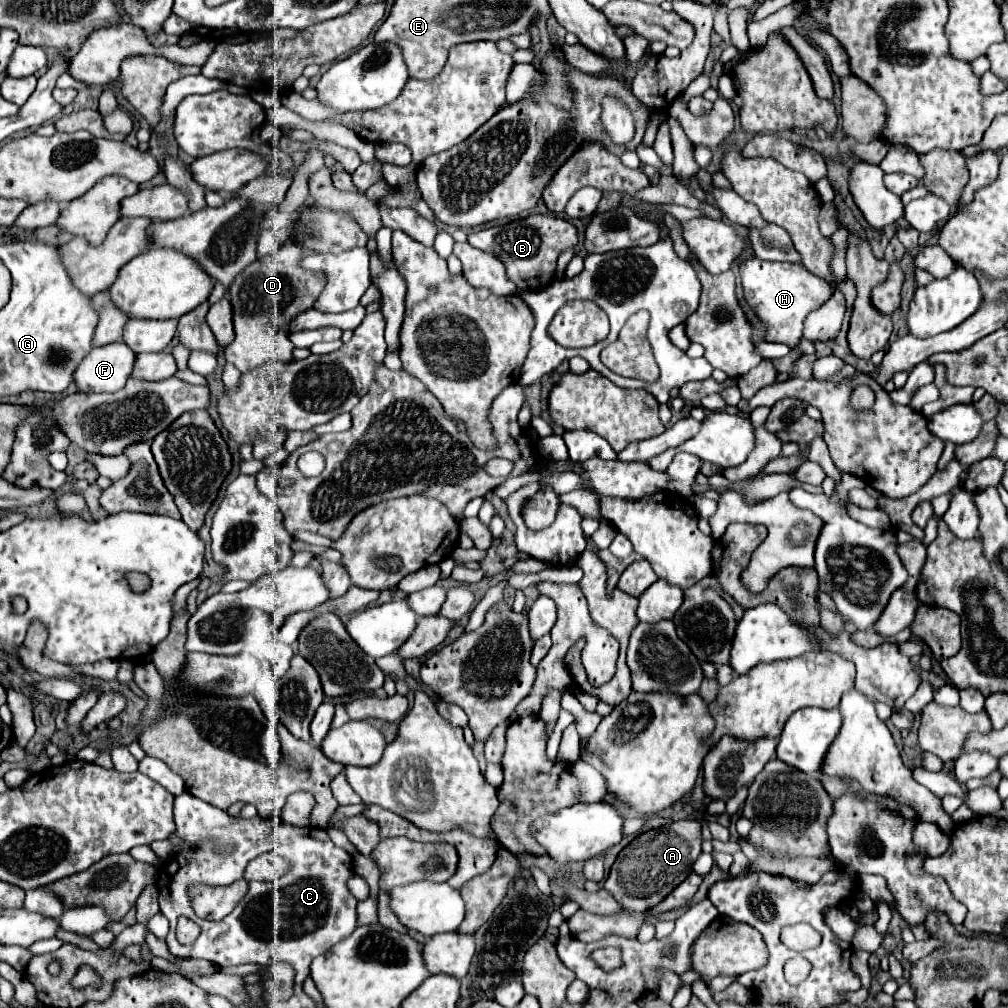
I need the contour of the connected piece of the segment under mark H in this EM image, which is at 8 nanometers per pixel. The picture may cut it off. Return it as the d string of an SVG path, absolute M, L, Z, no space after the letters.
M755 256L741 260L743 298L753 306L757 318L765 324L765 340L795 347L801 340L803 320L811 310L817 310L833 294L831 284L807 272L799 262L767 262Z

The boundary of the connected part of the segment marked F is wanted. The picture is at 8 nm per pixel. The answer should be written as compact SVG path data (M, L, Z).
M113 342L101 348L93 348L85 360L77 366L73 382L79 392L101 394L117 392L125 386L133 370L135 354L123 342Z

